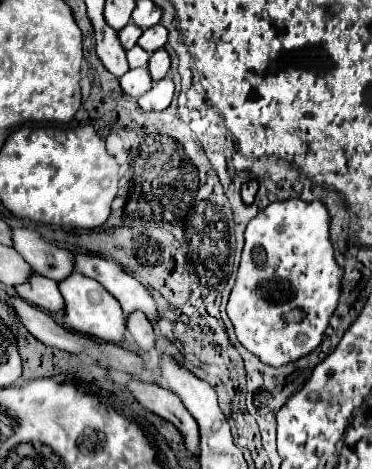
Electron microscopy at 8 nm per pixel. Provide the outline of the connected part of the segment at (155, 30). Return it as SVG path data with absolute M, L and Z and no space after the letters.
M153 25L151 29L143 31L143 35L139 37L137 43L143 49L147 49L147 53L153 53L153 51L161 49L167 43L167 35L169 35L169 31L163 25Z

